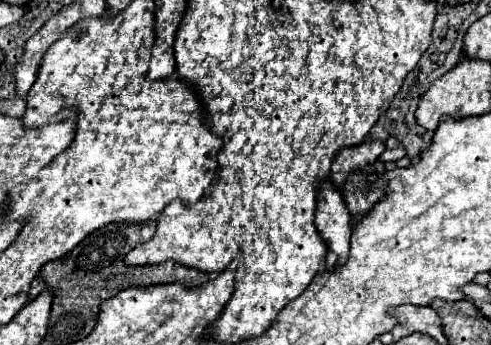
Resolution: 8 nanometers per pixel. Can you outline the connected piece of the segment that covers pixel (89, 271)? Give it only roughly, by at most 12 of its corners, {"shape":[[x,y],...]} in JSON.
{"shape":[[156,221],[110,223],[40,277],[52,307],[96,321],[102,301],[126,287],[204,285],[176,261],[126,267]]}

